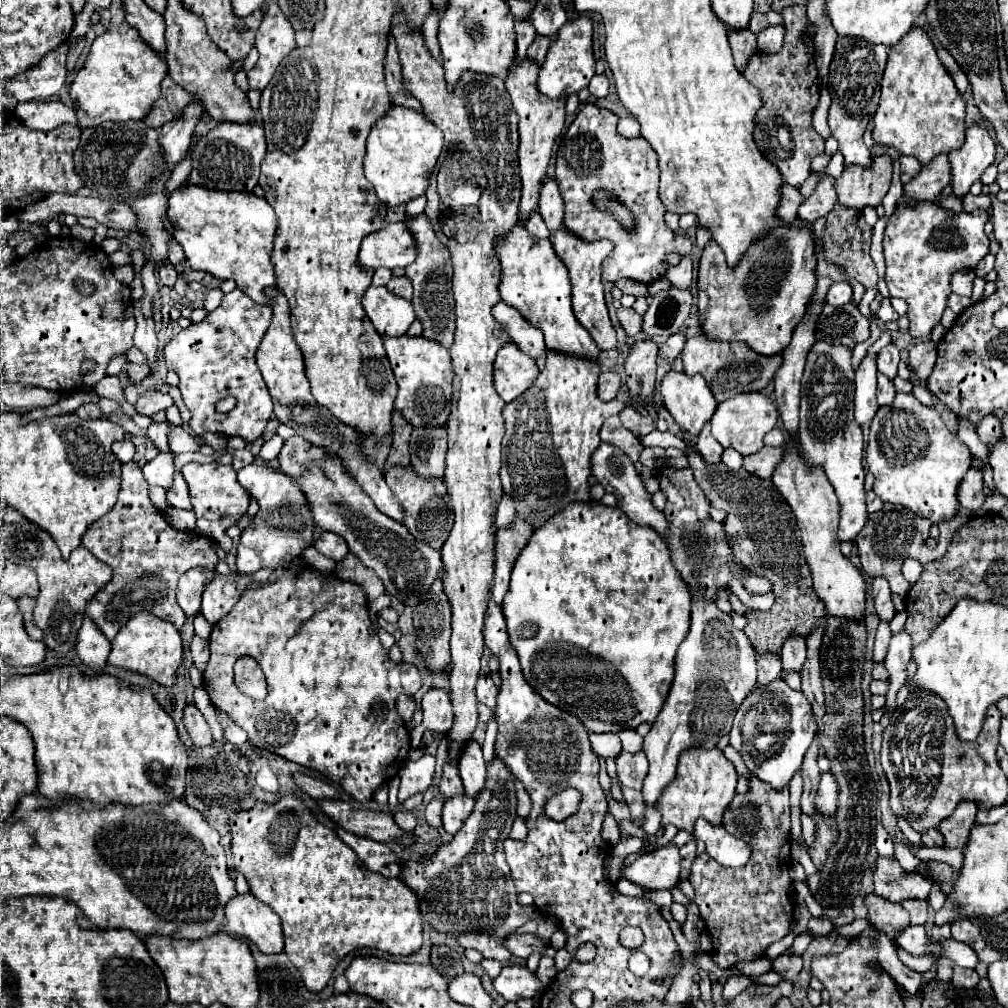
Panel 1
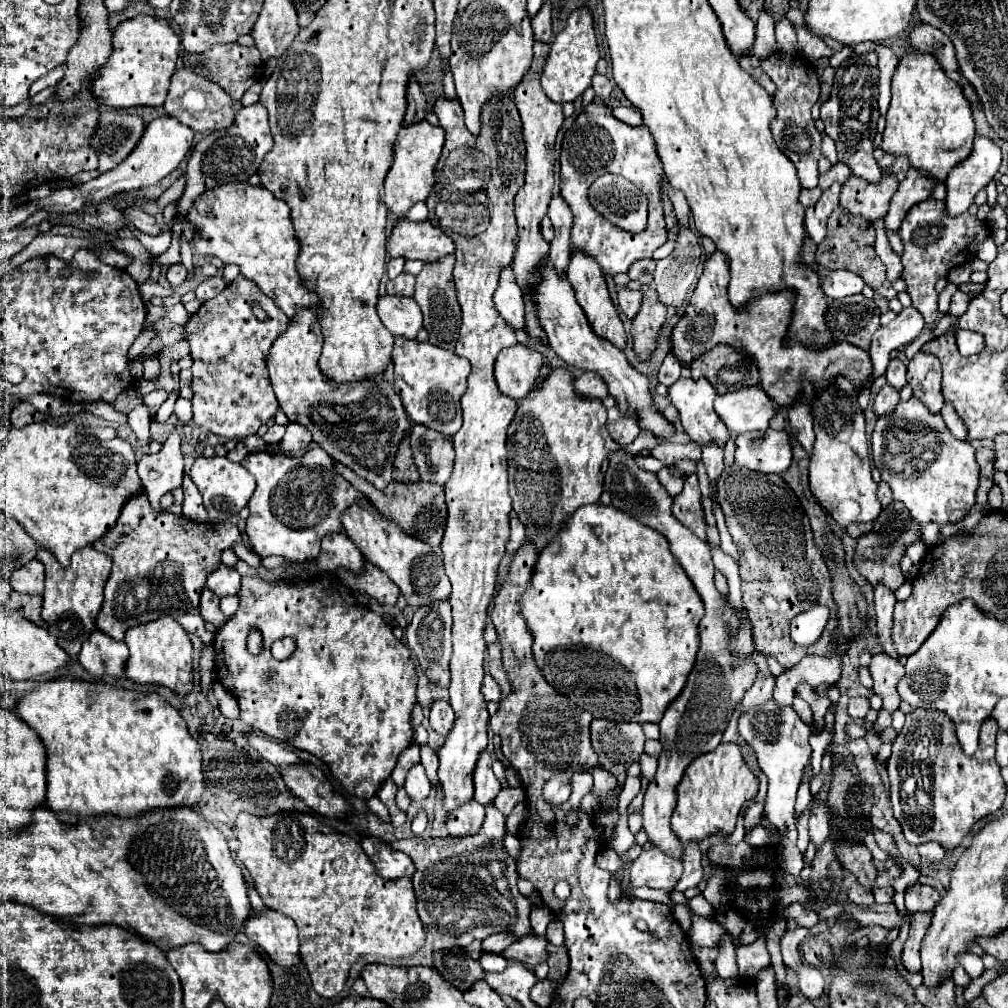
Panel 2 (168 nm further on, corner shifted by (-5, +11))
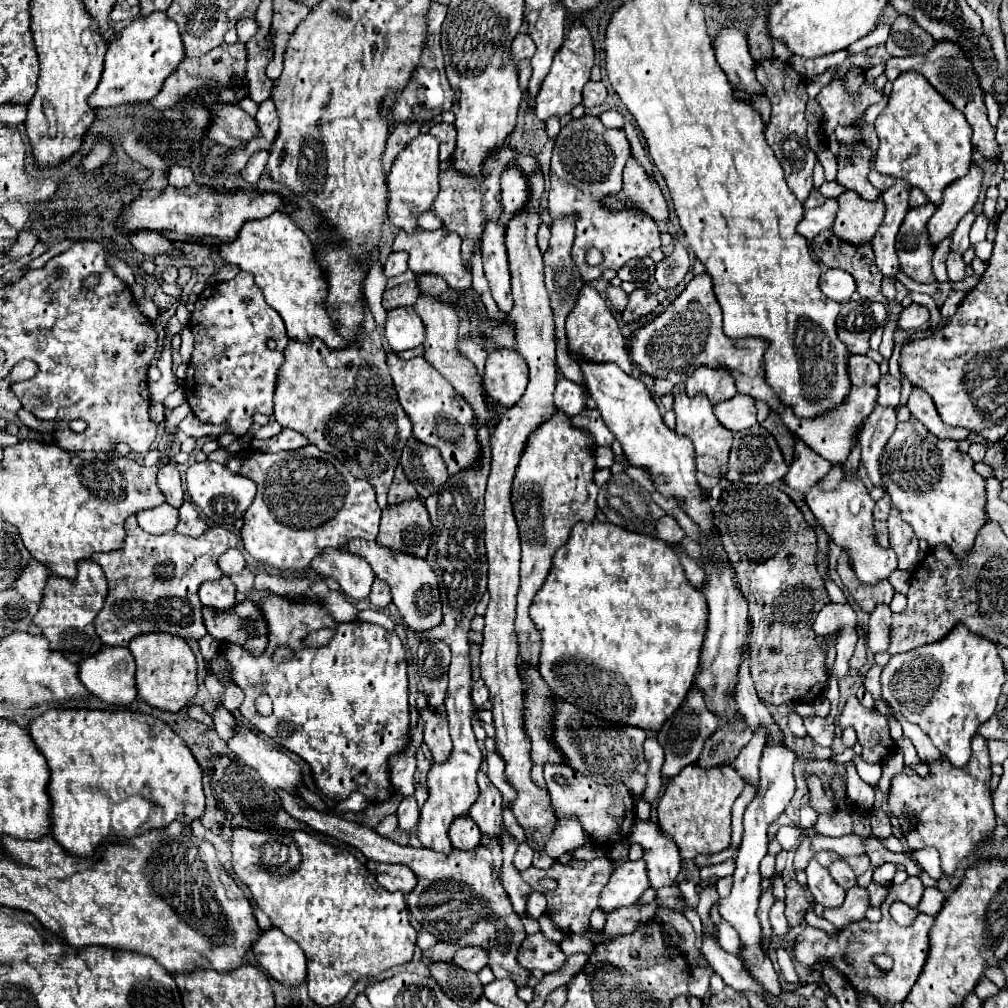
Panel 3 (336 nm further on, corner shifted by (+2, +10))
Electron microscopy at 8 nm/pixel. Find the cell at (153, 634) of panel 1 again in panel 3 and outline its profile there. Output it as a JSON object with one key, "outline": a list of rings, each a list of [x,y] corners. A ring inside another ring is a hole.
{"outline":[[[150,632],[136,636],[136,640],[128,644],[128,650],[136,660],[136,690],[140,700],[168,712],[178,712],[192,702],[198,688],[196,658],[180,636],[172,636],[168,632]]]}

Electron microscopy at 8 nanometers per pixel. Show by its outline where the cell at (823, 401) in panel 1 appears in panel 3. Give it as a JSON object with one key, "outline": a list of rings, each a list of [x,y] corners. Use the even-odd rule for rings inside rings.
{"outline":[[[858,470],[852,474],[844,474],[842,482],[832,490],[824,490],[820,482],[816,482],[806,492],[806,504],[820,522],[820,526],[826,530],[830,540],[834,540],[838,546],[848,550],[854,572],[864,584],[874,584],[882,578],[888,578],[890,572],[896,570],[896,552],[892,552],[892,548],[884,550],[874,542],[874,530],[872,530],[874,500],[870,498],[864,482],[860,480]],[[854,500],[858,500],[856,506]]]}

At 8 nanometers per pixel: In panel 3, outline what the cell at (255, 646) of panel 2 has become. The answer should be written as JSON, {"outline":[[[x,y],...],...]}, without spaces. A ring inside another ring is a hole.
{"outline":[[[250,600],[228,608],[228,612],[216,612],[214,608],[202,608],[208,634],[218,642],[234,642],[248,650],[252,656],[260,656],[268,644],[268,630],[262,612]]]}

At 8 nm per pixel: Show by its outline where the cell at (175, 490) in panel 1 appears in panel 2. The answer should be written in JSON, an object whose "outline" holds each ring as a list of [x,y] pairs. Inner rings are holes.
{"outline":[[[185,475],[185,479],[183,479],[182,489],[185,493],[185,501],[182,506],[183,517],[187,517],[195,523],[207,523],[208,514],[203,505],[202,495],[189,475]]]}

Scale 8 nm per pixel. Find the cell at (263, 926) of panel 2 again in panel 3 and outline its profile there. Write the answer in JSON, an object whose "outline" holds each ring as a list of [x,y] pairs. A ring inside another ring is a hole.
{"outline":[[[278,928],[260,934],[252,944],[252,952],[262,968],[286,986],[300,986],[306,978],[306,956],[302,948]]]}

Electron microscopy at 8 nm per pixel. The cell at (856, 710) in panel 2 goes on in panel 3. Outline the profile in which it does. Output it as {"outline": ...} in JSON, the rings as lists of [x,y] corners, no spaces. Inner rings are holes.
{"outline":[[[850,696],[840,714],[840,728],[854,726],[862,744],[862,758],[866,762],[882,762],[892,750],[894,740],[888,730],[886,716],[878,710],[866,710],[860,706],[856,696]]]}

